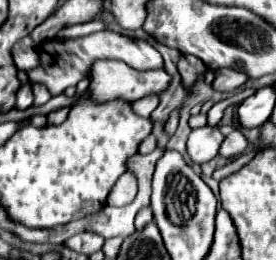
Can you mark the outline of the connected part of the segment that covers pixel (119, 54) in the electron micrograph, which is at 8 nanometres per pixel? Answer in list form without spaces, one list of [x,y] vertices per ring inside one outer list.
[[[109,29],[71,41],[47,41],[39,47],[39,55],[43,65],[27,73],[29,83],[43,83],[53,95],[63,93],[67,87],[77,85],[83,77],[87,77],[89,67],[97,59],[119,59],[135,69],[163,69],[163,57],[151,43],[147,43],[145,39],[131,39],[129,35]]]

